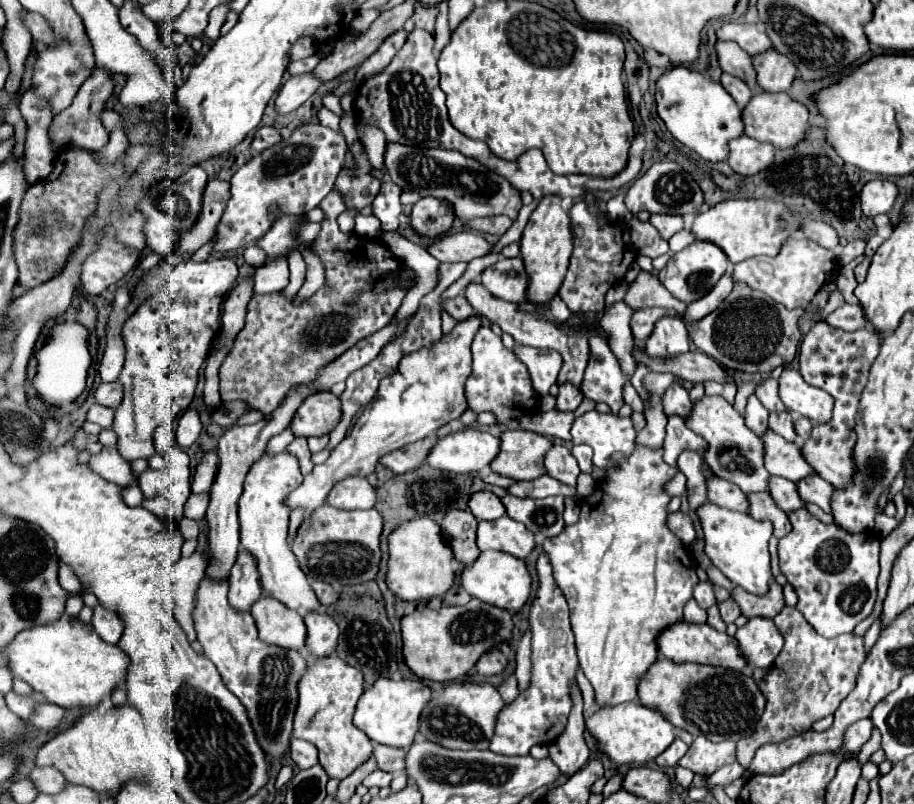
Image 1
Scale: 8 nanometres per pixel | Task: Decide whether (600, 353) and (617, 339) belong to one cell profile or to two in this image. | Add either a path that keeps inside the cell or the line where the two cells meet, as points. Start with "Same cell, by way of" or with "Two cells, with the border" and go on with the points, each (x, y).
Two cells, with the border (599, 322), (603, 331), (605, 331), (608, 346), (620, 365), (620, 370), (626, 376), (631, 377)

